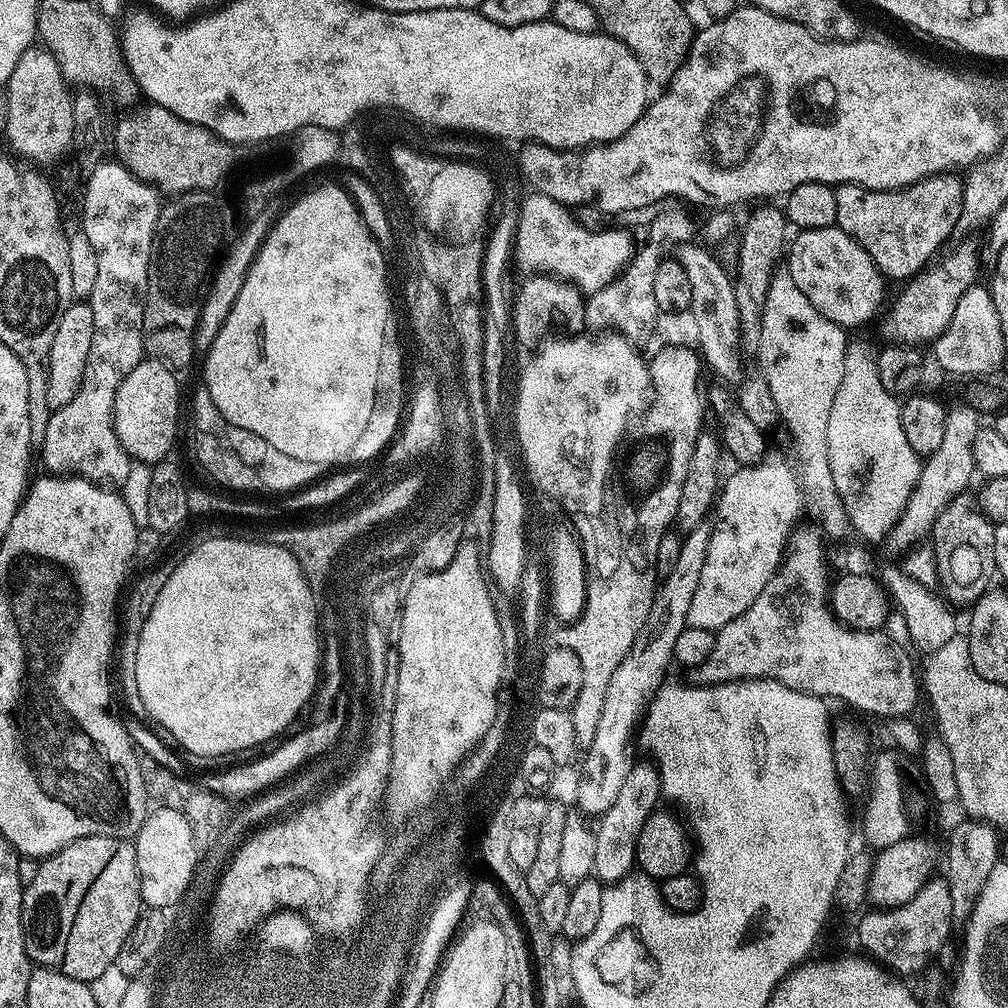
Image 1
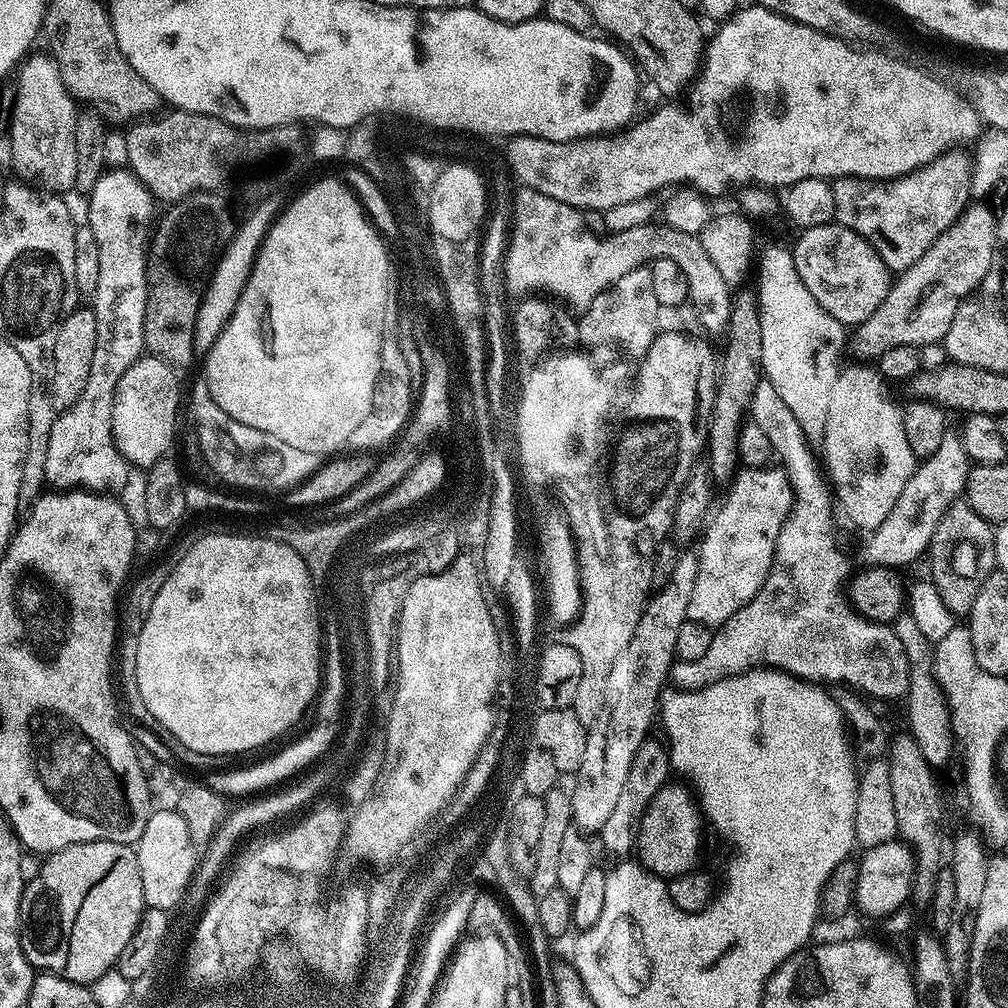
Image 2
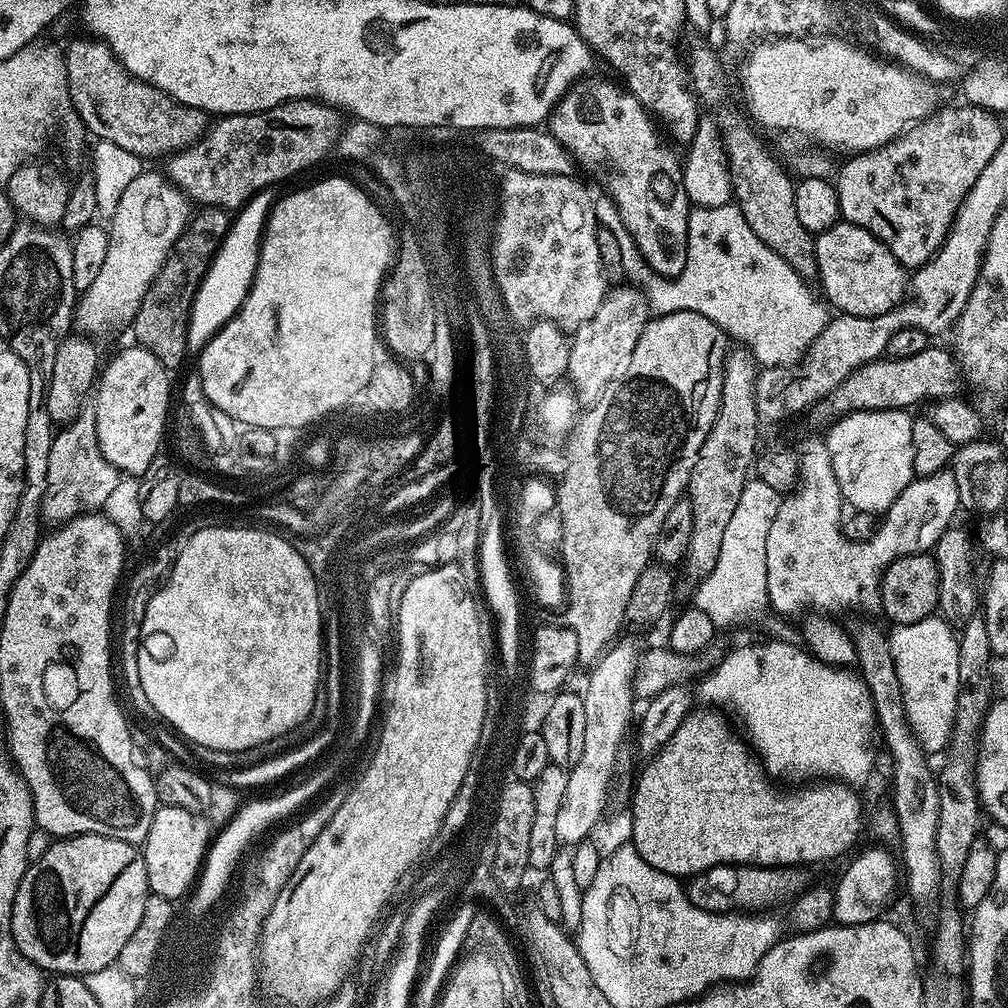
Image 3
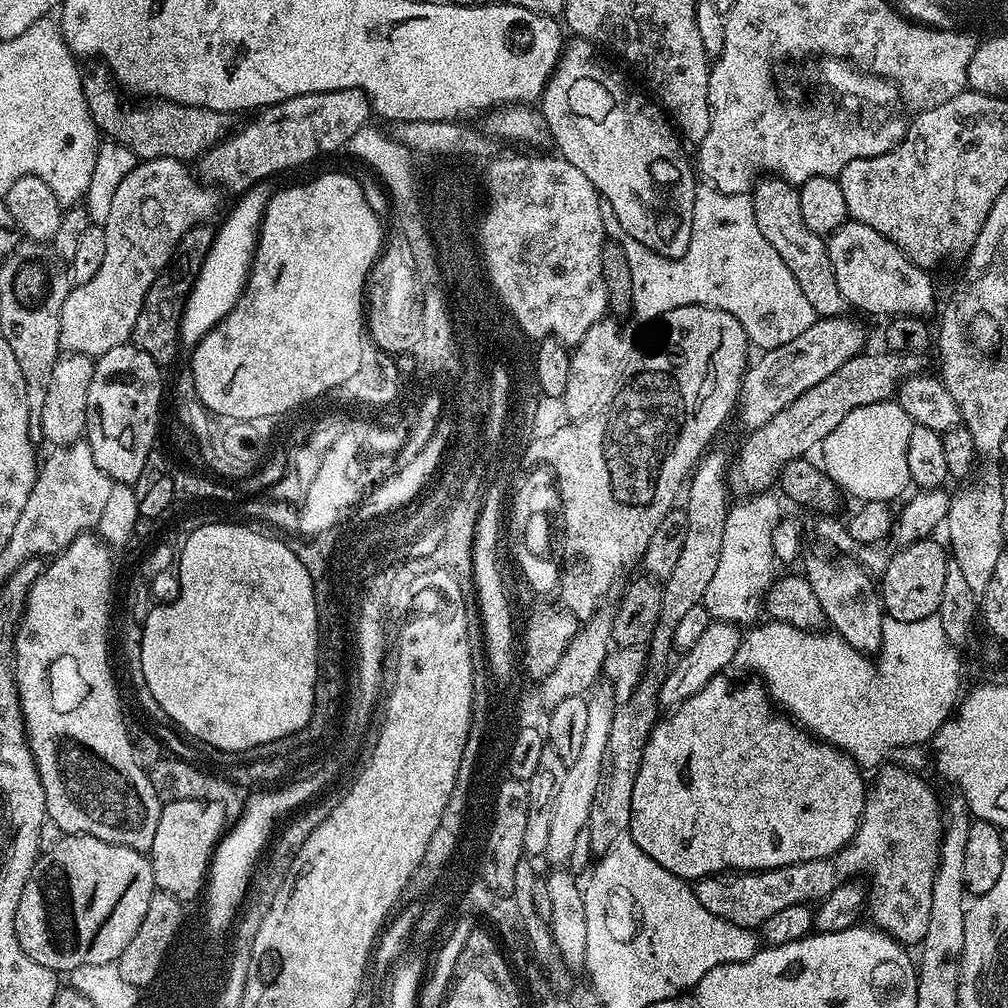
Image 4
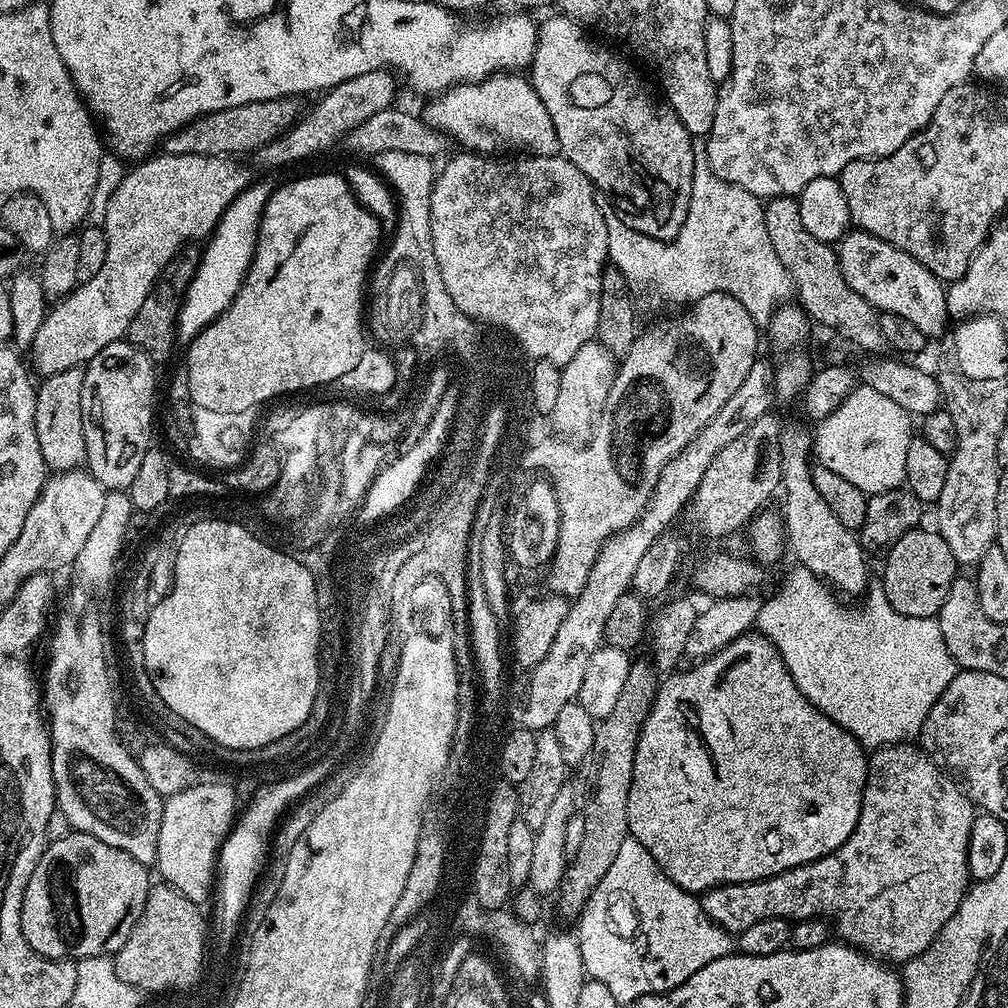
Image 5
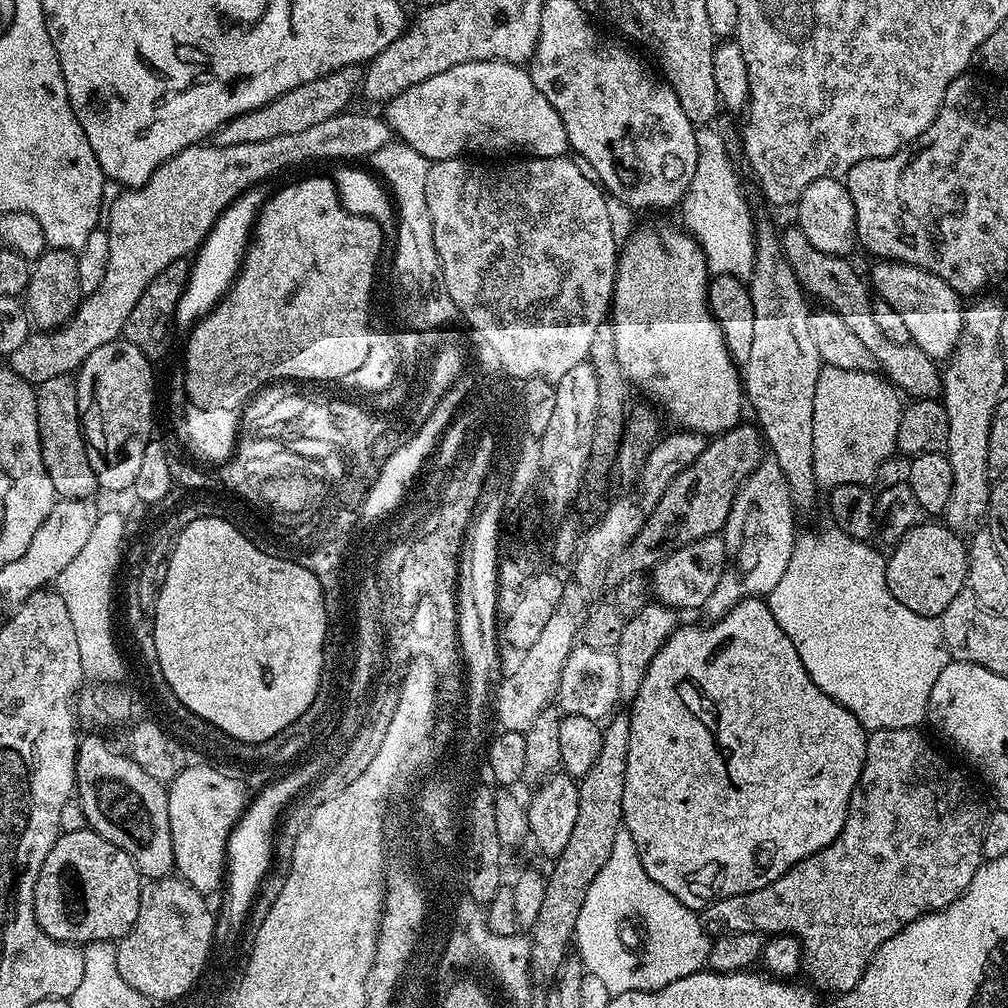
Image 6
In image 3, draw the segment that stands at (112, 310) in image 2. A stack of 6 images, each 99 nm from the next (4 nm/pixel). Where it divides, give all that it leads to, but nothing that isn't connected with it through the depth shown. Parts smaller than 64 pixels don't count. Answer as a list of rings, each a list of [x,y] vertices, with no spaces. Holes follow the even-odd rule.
[[[92,406],[81,407],[80,413],[57,431],[54,446],[50,446],[50,467],[46,474],[46,494],[42,510],[47,519],[63,522],[89,512],[100,512],[114,486],[122,479],[121,473],[102,454],[98,446],[98,422]]]

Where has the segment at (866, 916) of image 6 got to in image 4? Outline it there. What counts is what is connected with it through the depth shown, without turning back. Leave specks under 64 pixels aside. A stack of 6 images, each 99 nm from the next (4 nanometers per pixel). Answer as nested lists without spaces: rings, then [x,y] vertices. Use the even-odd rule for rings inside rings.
[[[889,763],[887,766],[881,767],[879,771],[875,773],[876,776],[876,781],[873,782],[871,781],[870,787],[867,789],[866,795],[864,797],[864,813],[862,814],[862,818],[860,819],[860,825],[856,827],[856,832],[855,834],[850,838],[850,842],[844,847],[838,849],[837,852],[833,856],[824,856],[822,857],[821,860],[807,860],[806,862],[802,862],[801,864],[787,864],[786,866],[782,866],[781,868],[767,868],[766,871],[764,872],[740,872],[739,874],[717,874],[715,876],[705,876],[703,880],[697,880],[695,881],[694,884],[694,891],[696,893],[696,897],[698,898],[698,902],[702,902],[702,906],[706,906],[706,910],[710,910],[710,914],[714,914],[718,918],[722,918],[726,922],[730,922],[731,924],[736,924],[740,928],[750,928],[753,930],[759,929],[761,927],[761,924],[763,923],[764,920],[773,917],[774,914],[777,914],[778,911],[780,910],[786,910],[787,907],[790,906],[798,906],[799,904],[804,904],[804,905],[815,905],[817,902],[825,900],[828,895],[831,894],[834,890],[838,890],[840,886],[843,884],[855,881],[857,878],[864,878],[860,876],[872,876],[872,885],[869,883],[866,888],[866,912],[867,915],[872,915],[872,920],[871,923],[875,925],[879,931],[886,932],[888,935],[893,936],[899,944],[903,944],[905,946],[916,946],[919,945],[920,941],[924,939],[924,935],[926,934],[926,928],[930,926],[930,908],[932,906],[932,887],[934,886],[934,878],[936,877],[936,870],[937,868],[940,867],[940,837],[944,835],[944,818],[942,815],[942,804],[940,801],[940,804],[938,801],[936,801],[936,792],[934,789],[931,788],[930,785],[927,784],[926,781],[923,780],[922,777],[920,776],[915,776],[914,773],[912,772],[907,772],[906,769],[904,768],[899,768],[898,765]]]

